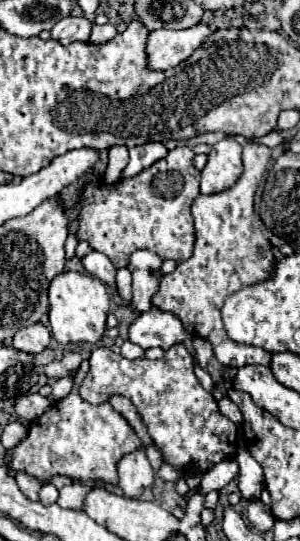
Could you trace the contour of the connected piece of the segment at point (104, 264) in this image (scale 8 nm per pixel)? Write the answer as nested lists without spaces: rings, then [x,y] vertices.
[[[91,251],[81,259],[83,267],[87,273],[91,273],[93,277],[101,279],[103,283],[115,287],[115,267],[113,263],[107,259],[107,255],[99,253],[99,251]]]

